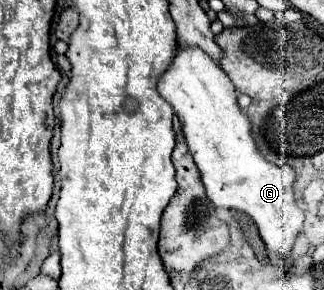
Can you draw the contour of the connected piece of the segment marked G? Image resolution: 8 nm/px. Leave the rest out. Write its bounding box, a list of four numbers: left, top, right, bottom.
[157,45,305,273]

